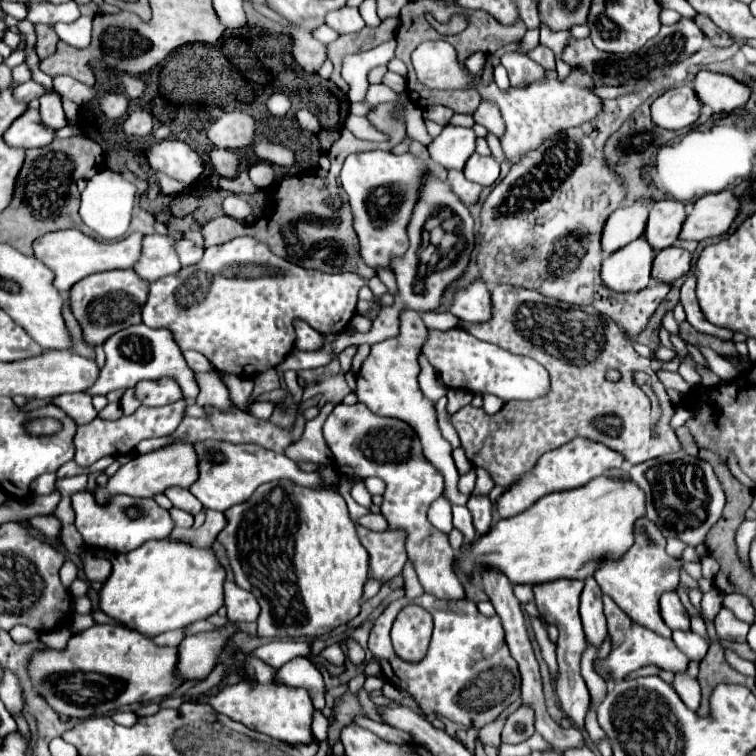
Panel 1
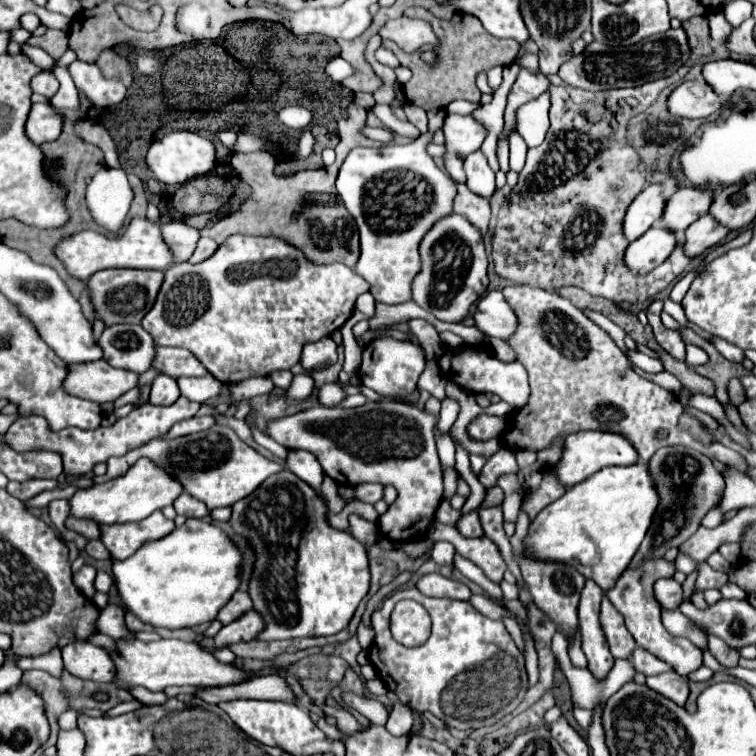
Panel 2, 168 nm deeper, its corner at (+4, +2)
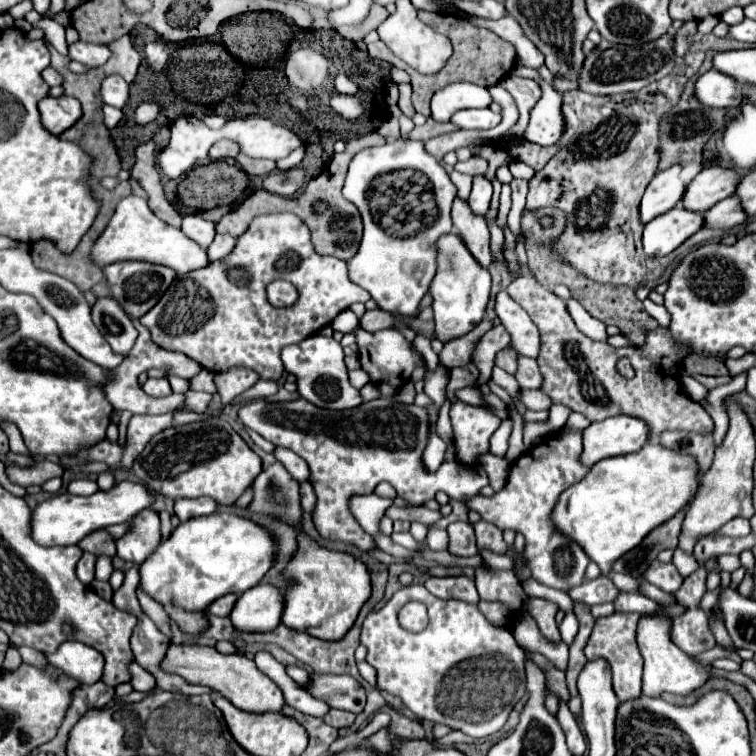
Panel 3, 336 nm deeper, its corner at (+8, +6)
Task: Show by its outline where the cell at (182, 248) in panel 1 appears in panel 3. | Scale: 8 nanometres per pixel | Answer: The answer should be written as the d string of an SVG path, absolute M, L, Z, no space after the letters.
M218 235L216 241L212 241L212 245L208 247L208 255L212 257L212 261L224 259L234 251L234 247L236 247L236 239L232 235Z

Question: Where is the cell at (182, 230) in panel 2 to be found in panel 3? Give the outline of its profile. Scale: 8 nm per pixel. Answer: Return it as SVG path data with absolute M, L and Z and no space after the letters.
M186 215L180 229L188 237L192 237L198 245L204 245L204 247L208 247L216 237L216 225L212 221L198 217L198 215Z

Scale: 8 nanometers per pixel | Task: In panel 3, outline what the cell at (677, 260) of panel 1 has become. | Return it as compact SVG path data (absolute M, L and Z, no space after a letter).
M736 195L726 197L724 201L716 203L712 209L706 211L704 217L708 217L706 227L714 227L714 229L732 229L732 227L748 221L748 213L744 211L744 207L740 205L740 199Z

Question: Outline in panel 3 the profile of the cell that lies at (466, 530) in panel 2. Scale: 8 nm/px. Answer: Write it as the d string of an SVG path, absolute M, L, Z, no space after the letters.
M450 523L448 525L448 553L458 555L458 557L472 557L478 555L478 545L476 545L476 535L470 523Z

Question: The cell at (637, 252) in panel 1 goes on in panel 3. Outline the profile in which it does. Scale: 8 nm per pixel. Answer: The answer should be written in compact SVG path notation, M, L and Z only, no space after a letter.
M676 205L676 209L646 223L642 239L644 253L648 253L650 257L668 255L702 227L704 227L704 213L688 211Z

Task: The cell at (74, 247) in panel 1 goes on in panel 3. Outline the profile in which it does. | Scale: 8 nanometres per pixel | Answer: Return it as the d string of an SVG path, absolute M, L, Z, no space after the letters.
M130 195L118 203L114 217L110 219L108 227L94 243L92 257L94 257L94 261L98 261L98 265L110 265L110 263L124 261L124 259L126 261L128 259L144 259L144 261L168 265L182 275L188 271L202 269L210 263L204 247L200 247L196 241L186 237L180 229L170 227L164 221L160 221L158 217L154 217L154 213L150 213L146 199L136 197L136 195Z

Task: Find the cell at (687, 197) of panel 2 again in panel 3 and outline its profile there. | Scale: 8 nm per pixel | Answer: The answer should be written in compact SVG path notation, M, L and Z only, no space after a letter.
M712 165L712 169L704 169L694 177L694 181L688 185L680 205L686 209L696 211L708 211L718 201L730 197L740 183L740 175L734 169L724 169L718 165Z

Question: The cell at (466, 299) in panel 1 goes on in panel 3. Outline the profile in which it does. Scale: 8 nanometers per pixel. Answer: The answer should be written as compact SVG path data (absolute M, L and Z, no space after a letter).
M500 291L496 297L496 315L512 335L512 345L524 357L536 359L540 353L540 331L528 313L506 291Z

